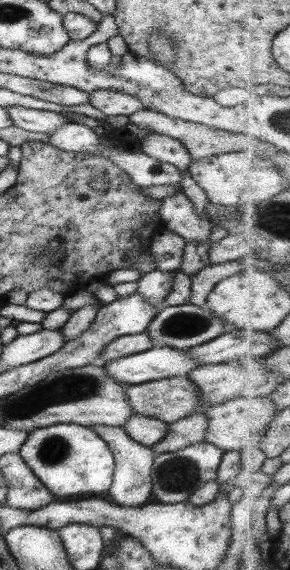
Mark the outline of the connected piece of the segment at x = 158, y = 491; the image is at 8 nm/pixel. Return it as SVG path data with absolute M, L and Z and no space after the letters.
M201 442L180 450L175 450L174 452L155 456L150 472L151 492L155 496L155 502L173 504L187 501L187 498L199 486L203 486L205 482L215 480L217 468L223 454L223 450L211 444Z

